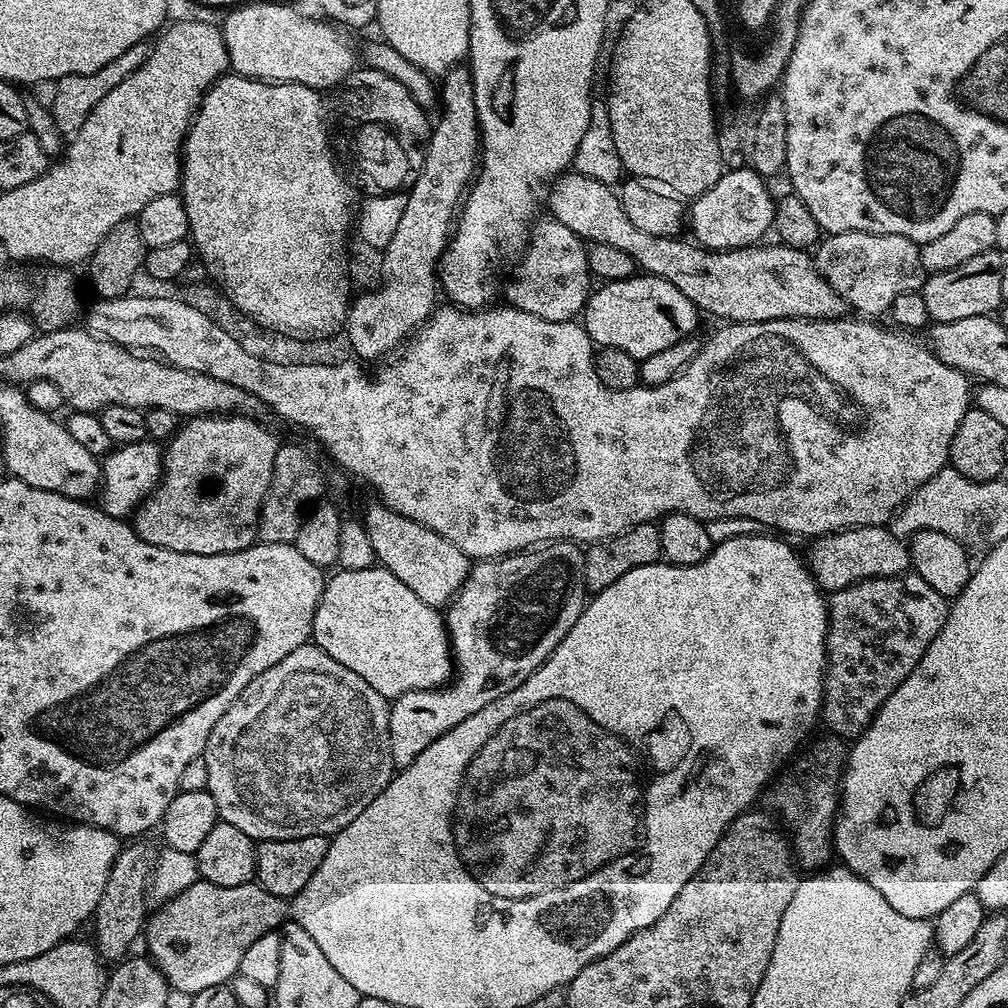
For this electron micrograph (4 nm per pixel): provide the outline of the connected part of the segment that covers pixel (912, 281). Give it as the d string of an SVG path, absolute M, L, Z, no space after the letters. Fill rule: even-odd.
M833 232L821 239L814 252L816 269L847 302L853 313L864 318L880 318L891 309L898 294L918 292L926 273L920 257L920 245L898 234L873 232Z

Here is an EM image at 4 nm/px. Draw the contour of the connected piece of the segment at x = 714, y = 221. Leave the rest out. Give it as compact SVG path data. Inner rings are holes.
M751 166L725 171L723 176L690 204L691 239L702 248L725 252L731 248L751 248L763 241L772 228L776 200L768 193L765 177Z

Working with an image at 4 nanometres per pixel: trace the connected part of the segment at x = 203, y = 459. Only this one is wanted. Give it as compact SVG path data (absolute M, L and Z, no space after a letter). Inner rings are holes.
M220 414L211 416L194 416L185 419L175 436L167 441L164 448L164 474L160 477L160 483L156 485L155 492L136 509L134 513L134 527L139 536L154 546L166 546L166 550L178 550L182 554L230 554L238 550L246 550L251 544L257 543L256 531L260 525L260 511L264 505L264 499L268 497L268 490L272 486L274 474L274 458L278 454L281 441L276 440L272 432L259 428L256 422L248 418L225 418Z

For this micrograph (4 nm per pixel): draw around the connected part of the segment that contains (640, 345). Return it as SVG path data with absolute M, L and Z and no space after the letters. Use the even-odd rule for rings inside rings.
M634 274L629 280L609 280L599 287L589 295L582 313L583 326L593 345L626 350L626 354L641 361L697 331L698 310L678 286L662 278Z

